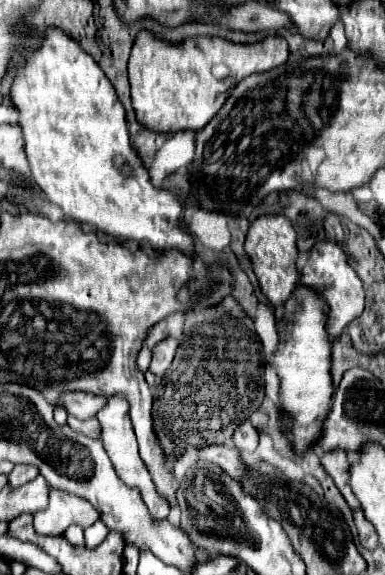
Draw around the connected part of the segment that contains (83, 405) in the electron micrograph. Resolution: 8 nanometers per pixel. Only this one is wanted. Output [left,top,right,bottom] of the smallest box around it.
[58,392,108,420]

